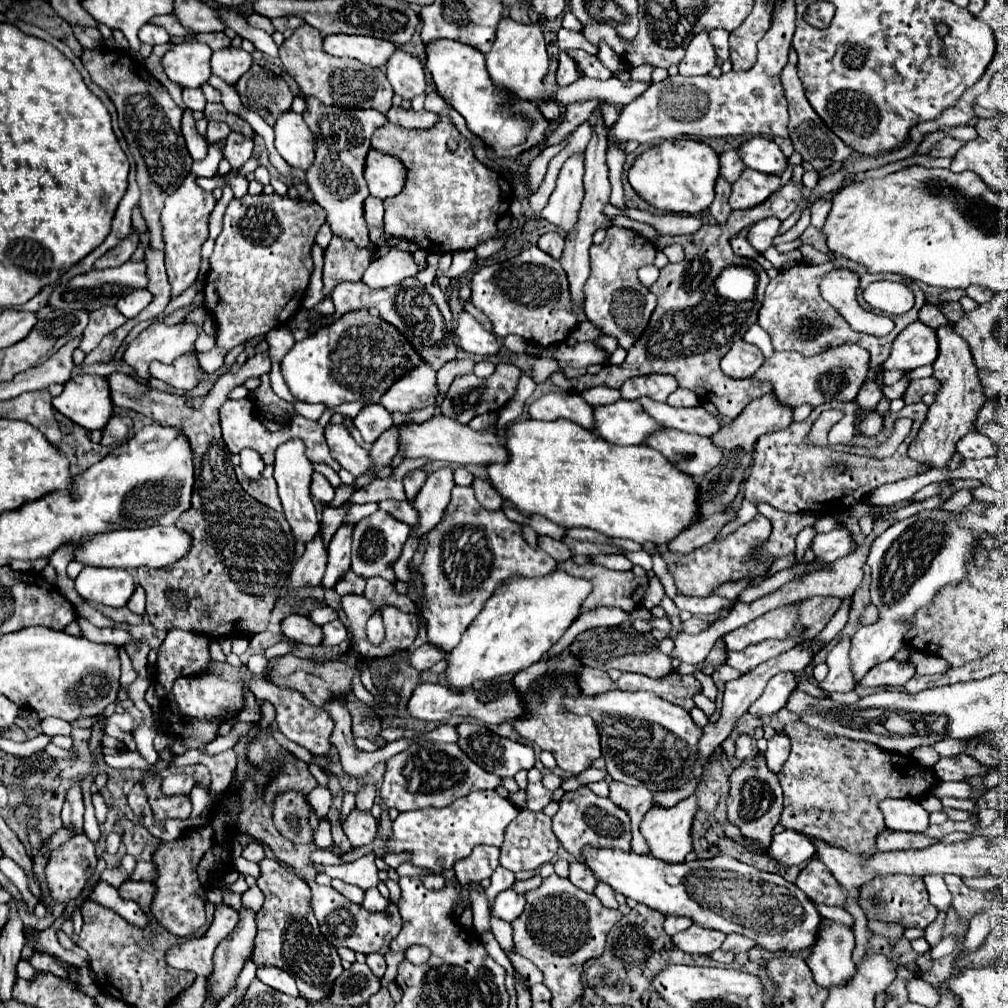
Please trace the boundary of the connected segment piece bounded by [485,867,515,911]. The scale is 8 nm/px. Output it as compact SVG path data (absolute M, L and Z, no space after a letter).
M505 867L495 869L495 873L491 875L491 887L485 889L485 897L489 901L489 911L491 911L491 905L493 905L493 899L497 897L497 893L503 889L509 889L513 883L515 883L515 873L511 873Z

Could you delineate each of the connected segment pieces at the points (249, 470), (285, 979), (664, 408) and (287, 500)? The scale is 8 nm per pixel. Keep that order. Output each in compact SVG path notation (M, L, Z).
M249 448L241 450L239 456L240 467L244 474L250 479L260 479L265 468L261 456L255 450Z
M259 967L257 969L257 979L263 981L265 985L269 985L269 987L281 991L281 993L291 995L291 997L299 995L299 991L297 991L297 987L293 983L293 977L289 973L285 973L285 971L277 969L277 967Z
M639 399L639 403L645 407L649 415L653 415L653 419L657 419L661 425L669 429L695 433L701 437L713 437L721 429L719 417L707 413L703 407L675 409L667 403L657 403L653 399Z
M291 439L289 443L283 443L279 449L277 449L277 459L275 459L275 481L279 485L279 499L283 503L283 509L285 509L285 519L287 523L291 525L291 533L295 537L295 541L301 541L301 543L309 543L315 539L315 535L319 533L321 529L321 523L317 519L317 513L315 513L315 505L311 501L311 495L309 495L309 479L311 479L311 473L313 473L313 467L311 467L311 461L305 459L303 455L303 441L295 441Z

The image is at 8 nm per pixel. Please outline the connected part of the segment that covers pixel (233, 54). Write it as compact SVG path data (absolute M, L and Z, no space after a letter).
M221 49L215 51L211 57L211 69L213 75L223 79L227 85L235 85L241 75L245 75L251 67L251 55L243 49Z

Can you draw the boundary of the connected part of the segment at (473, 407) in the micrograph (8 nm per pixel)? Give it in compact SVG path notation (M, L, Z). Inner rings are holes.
M499 363L495 373L487 379L479 379L473 373L471 375L459 375L453 381L453 385L449 387L449 391L441 403L441 415L451 417L459 423L469 423L477 415L483 415L489 411L499 411L513 397L519 377L521 377L521 369L517 369L511 363Z

